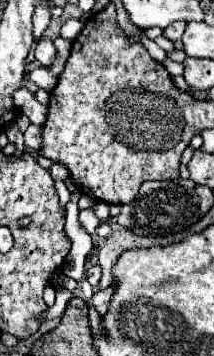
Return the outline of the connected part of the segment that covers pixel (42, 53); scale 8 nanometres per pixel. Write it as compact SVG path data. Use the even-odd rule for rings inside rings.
M40 40L36 44L34 56L42 66L50 66L54 62L54 58L56 58L56 48L54 48L54 44L50 40Z

